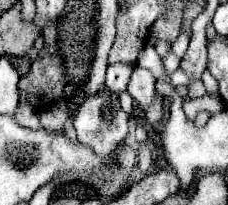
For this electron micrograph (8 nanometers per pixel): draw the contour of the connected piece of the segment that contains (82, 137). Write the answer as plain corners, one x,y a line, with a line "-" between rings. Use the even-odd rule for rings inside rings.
100,91
78,107
74,129
78,143
106,159
128,135
128,115
120,109
118,95

